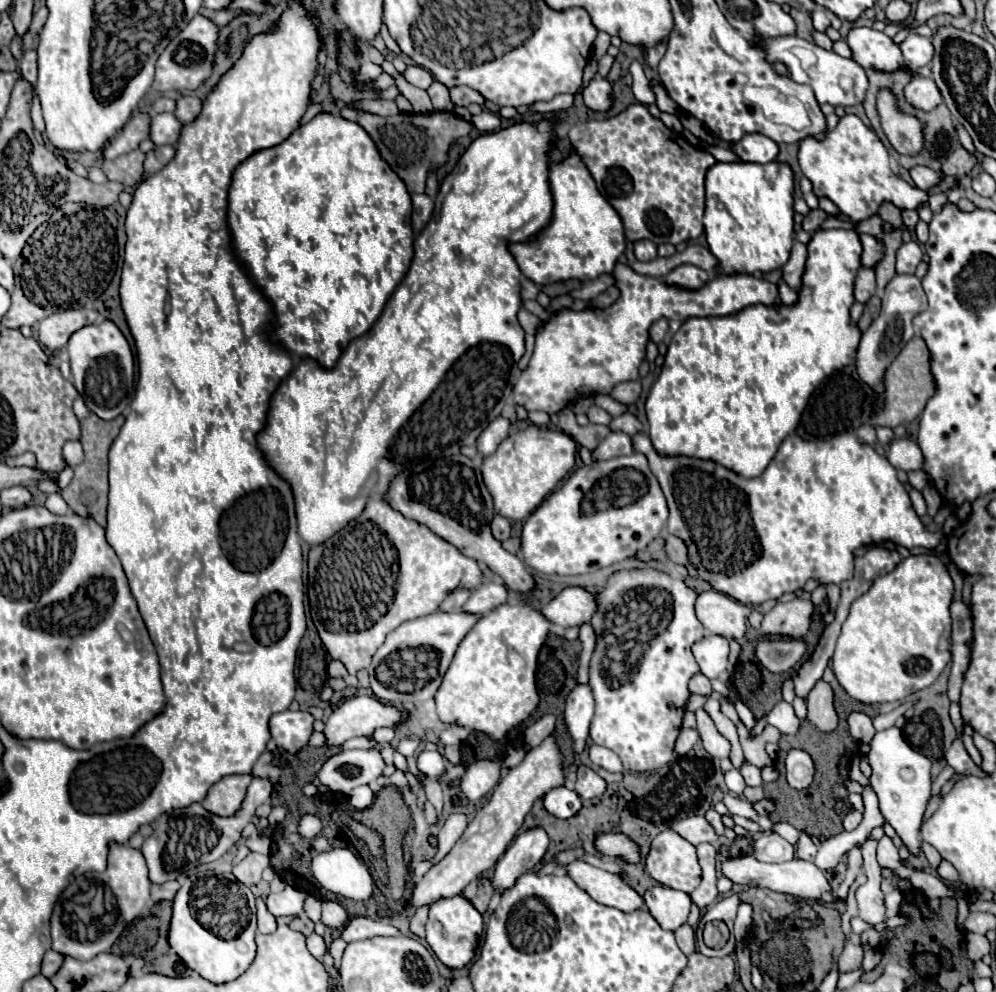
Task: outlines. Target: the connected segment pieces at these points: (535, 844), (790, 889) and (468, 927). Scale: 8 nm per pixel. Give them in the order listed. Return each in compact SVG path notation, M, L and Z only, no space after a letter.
M541 828L521 832L515 838L515 842L507 848L507 852L499 858L493 870L491 884L495 888L495 894L503 894L507 888L513 888L515 880L521 874L531 872L543 858L547 844L549 844L549 838Z
M741 856L741 858L723 858L721 860L721 870L723 876L727 876L731 882L741 884L741 886L761 886L769 888L781 894L789 894L797 900L805 902L825 902L825 904L835 904L843 902L835 892L831 882L827 880L825 872L821 872L813 862L805 862L799 858L793 858L791 862L781 862L781 864L765 864L755 860L755 856Z
M453 896L435 902L429 908L429 922L427 922L427 944L435 952L435 956L451 970L459 970L467 966L475 958L477 948L477 932L483 932L483 916L467 902L463 896Z

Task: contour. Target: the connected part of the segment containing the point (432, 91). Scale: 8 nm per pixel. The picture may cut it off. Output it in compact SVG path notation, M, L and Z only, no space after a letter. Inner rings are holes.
M433 82L431 88L427 90L427 94L429 94L435 110L453 110L453 104L449 100L449 90L443 84Z

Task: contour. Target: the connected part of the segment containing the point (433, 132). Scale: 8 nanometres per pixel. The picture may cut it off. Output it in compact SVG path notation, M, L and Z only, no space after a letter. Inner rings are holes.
M429 112L429 114L405 114L395 116L377 116L377 114L359 114L355 120L375 142L379 154L389 164L389 168L405 182L407 192L423 192L429 172L435 172L449 160L451 144L467 136L473 128L471 122L453 114L453 112Z

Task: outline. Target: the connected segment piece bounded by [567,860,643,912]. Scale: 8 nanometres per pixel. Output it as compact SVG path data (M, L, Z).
M575 860L567 866L567 874L583 888L595 902L617 908L621 912L635 912L643 906L643 896L637 894L621 876L595 868L587 862Z

